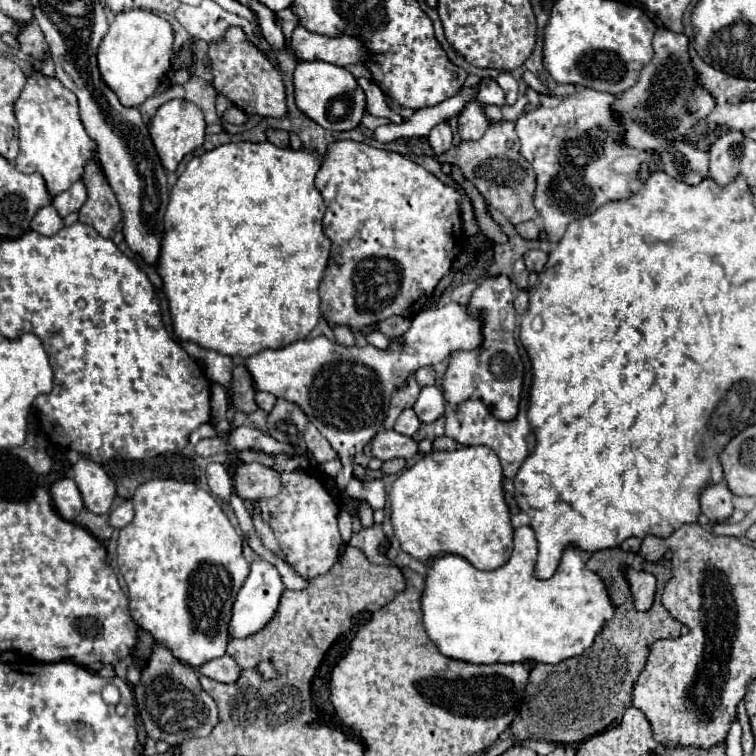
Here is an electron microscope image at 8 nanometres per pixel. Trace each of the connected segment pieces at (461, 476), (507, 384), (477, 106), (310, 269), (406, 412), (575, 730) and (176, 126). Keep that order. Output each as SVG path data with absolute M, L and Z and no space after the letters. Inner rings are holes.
M461 447L455 451L433 451L403 471L389 491L391 523L401 549L421 563L433 555L461 555L477 569L497 569L509 561L513 551L513 525L503 497L503 469L489 447Z
M503 275L483 279L481 285L473 291L469 309L475 313L483 313L485 317L483 345L475 351L457 351L451 355L451 363L443 381L445 399L451 407L457 407L457 403L479 395L485 407L489 407L491 415L497 415L497 419L513 419L513 415L517 415L525 375L525 367L513 335L517 321L513 299L517 291L519 289Z
M477 99L467 103L457 119L459 119L459 135L463 141L483 137L483 133L489 127L489 119L485 115L485 105Z
M269 141L263 143L227 143L213 151L207 151L199 157L193 157L185 173L177 179L171 201L165 211L165 235L161 241L161 257L159 257L159 275L163 279L163 289L169 301L169 311L173 317L173 331L181 341L193 341L205 349L213 349L221 355L229 357L251 357L263 349L281 349L293 343L305 339L313 327L319 323L319 285L325 275L325 269L331 263L331 241L323 233L323 197L319 189L315 187L315 175L321 169L323 155L317 149L305 149L299 151L291 147L277 147Z
M403 409L403 413L397 417L393 429L397 433L403 433L403 435L409 435L411 437L419 429L419 425L421 425L421 421L417 419L415 411L413 409Z
M613 547L595 551L587 565L591 571L599 573L603 581L609 583L615 615L597 635L595 643L579 657L565 659L557 665L537 663L533 667L525 689L525 703L519 711L519 717L510 725L512 734L519 741L533 739L553 743L581 743L609 727L615 727L623 719L625 709L631 705L633 685L637 683L641 671L645 669L651 643L665 637L679 637L679 631L683 627L661 604L663 590L667 581L671 579L669 559L649 563L639 555ZM629 567L659 575L656 599L652 608L644 613L637 611L631 601L629 583L625 579L625 571ZM585 675L589 677L589 681L585 681Z
M179 99L161 105L155 117L151 119L151 129L149 129L155 151L167 171L175 171L187 153L193 153L197 147L203 145L203 131L205 131L205 121L201 109L189 101L179 101Z

